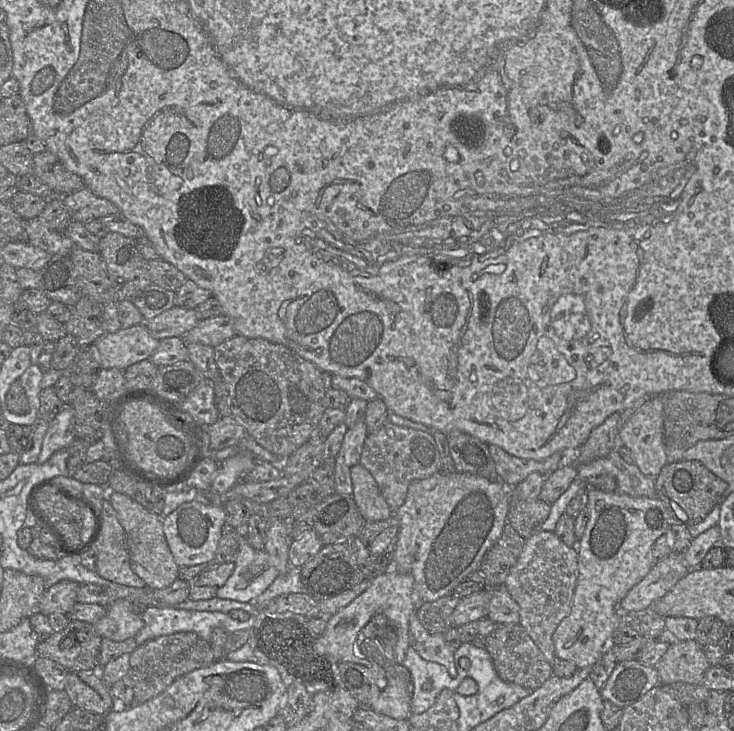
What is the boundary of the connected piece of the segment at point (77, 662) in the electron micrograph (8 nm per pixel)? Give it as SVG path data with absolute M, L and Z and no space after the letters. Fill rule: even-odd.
M70 620L60 632L41 638L37 646L37 655L49 658L70 673L98 670L102 637L94 624Z

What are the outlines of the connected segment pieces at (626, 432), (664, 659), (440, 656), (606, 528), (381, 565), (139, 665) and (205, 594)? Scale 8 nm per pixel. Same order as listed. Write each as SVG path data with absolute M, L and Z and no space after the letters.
M655 396L641 406L618 431L618 442L626 446L633 455L633 462L642 474L656 478L667 462L664 444L663 403Z
M672 640L654 668L662 685L676 682L701 684L710 666L703 647L696 640Z
M416 611L409 618L409 645L427 661L445 666L451 677L456 676L454 652L441 633L431 633L419 621Z
M589 489L585 493L589 519L583 536L577 543L578 575L569 614L552 635L555 656L572 661L578 668L593 666L610 644L616 625L618 606L628 591L640 582L652 568L651 549L655 540L665 535L671 526L671 516L659 498L631 497L627 494Z
M357 536L323 546L316 555L300 567L301 582L306 589L305 594L316 601L323 601L391 569L394 548L395 544L390 543L382 554L372 554Z
M191 631L176 632L151 639L130 654L128 676L134 685L130 706L138 706L161 694L176 678L215 662L210 642Z
M223 563L208 571L202 571L195 578L188 581L190 584L190 600L208 600L216 597L217 590L222 587L231 576L235 564Z

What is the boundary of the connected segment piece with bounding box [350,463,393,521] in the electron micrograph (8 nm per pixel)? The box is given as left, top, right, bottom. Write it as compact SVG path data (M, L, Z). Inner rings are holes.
M360 463L351 470L352 497L366 521L382 521L393 513L371 473Z

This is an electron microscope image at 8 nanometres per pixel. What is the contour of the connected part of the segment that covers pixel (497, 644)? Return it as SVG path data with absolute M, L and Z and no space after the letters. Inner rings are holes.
M519 624L498 625L483 638L483 647L490 654L494 669L504 682L514 683L533 691L553 675L551 665Z

